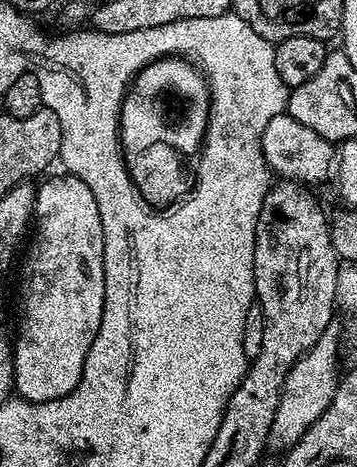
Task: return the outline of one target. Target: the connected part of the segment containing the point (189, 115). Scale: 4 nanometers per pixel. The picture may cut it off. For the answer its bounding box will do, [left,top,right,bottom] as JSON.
[118,56,210,208]

